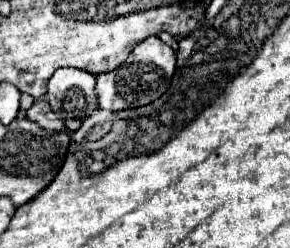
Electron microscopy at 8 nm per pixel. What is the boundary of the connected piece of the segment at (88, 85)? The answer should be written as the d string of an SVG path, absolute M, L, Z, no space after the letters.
M58 68L48 82L48 100L60 120L84 120L96 110L96 76L78 68Z

